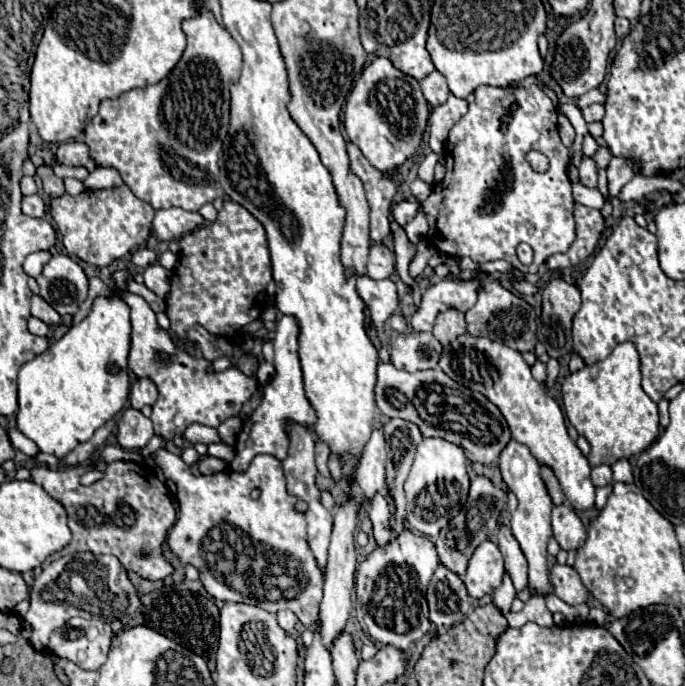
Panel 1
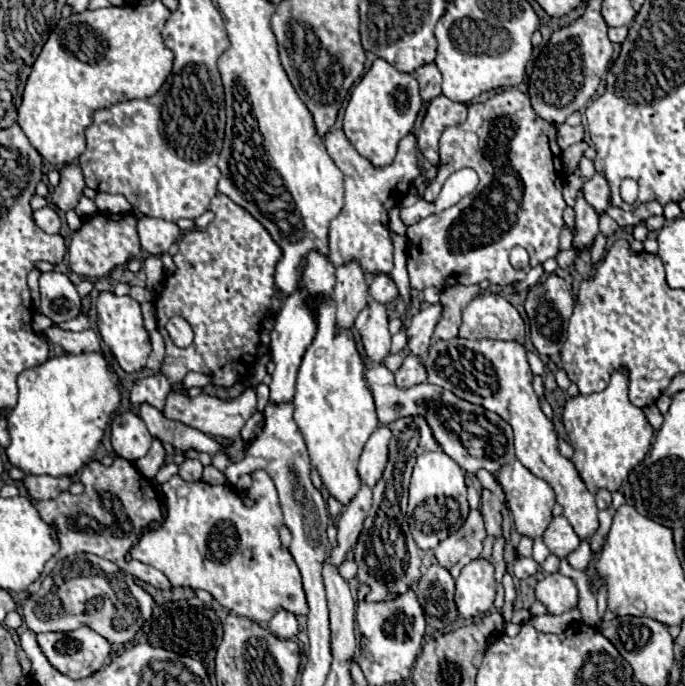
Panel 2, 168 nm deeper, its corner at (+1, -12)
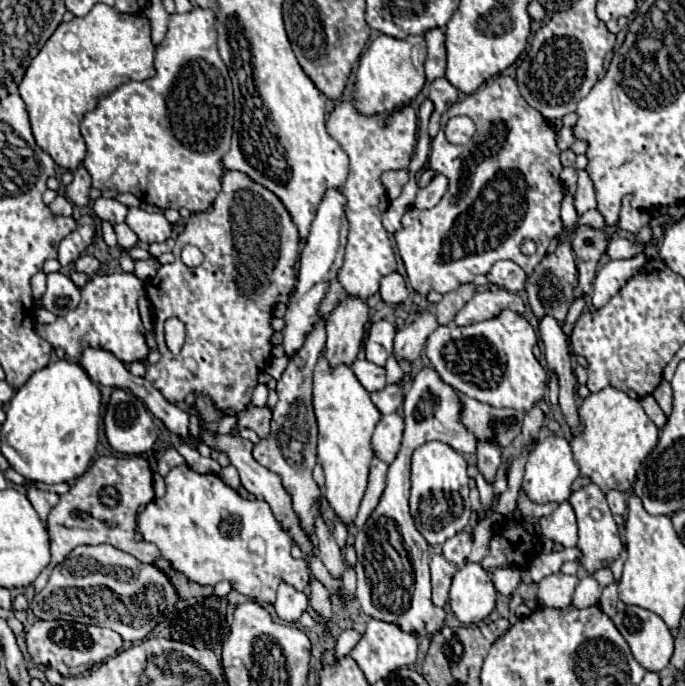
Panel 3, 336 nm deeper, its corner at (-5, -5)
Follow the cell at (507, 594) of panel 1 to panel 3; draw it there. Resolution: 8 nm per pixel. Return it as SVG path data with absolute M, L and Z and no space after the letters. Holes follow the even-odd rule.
M568 501L560 503L560 507L554 513L550 513L548 517L542 517L540 523L542 523L544 537L548 537L554 543L560 543L564 547L576 547L578 527L576 527L574 509Z

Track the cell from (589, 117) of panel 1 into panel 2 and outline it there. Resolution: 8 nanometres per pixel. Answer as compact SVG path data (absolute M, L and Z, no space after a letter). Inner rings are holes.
M562 124L560 128L556 128L556 132L558 132L558 146L560 146L560 150L566 150L568 146L572 146L572 144L576 144L576 142L580 142L582 138L584 138L584 128L582 128L582 124L580 126L568 126L568 124Z

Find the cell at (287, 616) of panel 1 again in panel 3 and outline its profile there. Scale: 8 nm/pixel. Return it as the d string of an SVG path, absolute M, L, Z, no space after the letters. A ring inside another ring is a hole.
M282 583L278 587L274 609L280 619L284 619L288 623L296 623L296 621L300 621L300 615L308 609L308 597L300 591L296 591L294 587Z

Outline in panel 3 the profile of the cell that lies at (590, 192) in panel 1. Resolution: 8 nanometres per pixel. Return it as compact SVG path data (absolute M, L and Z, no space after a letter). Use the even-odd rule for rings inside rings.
M624 205L620 211L620 217L618 217L618 225L608 225L606 233L614 235L620 229L630 231L630 233L638 233L642 229L642 225L648 221L650 221L650 215L644 209L632 209L630 205Z

